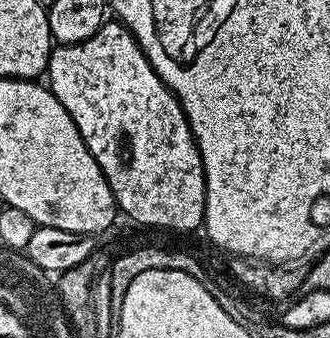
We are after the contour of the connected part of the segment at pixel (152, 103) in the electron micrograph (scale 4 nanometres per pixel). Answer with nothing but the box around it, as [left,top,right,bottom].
[47,22,205,232]

